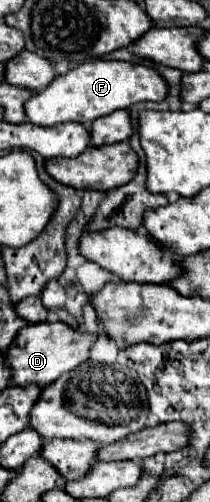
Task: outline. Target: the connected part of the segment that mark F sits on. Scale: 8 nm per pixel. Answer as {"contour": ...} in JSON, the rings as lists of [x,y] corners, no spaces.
{"contour":[[[90,60],[78,68],[62,74],[46,90],[38,92],[26,102],[28,120],[58,120],[62,122],[94,122],[120,108],[130,108],[142,100],[164,100],[168,96],[168,84],[150,66],[120,62],[120,60]]]}

